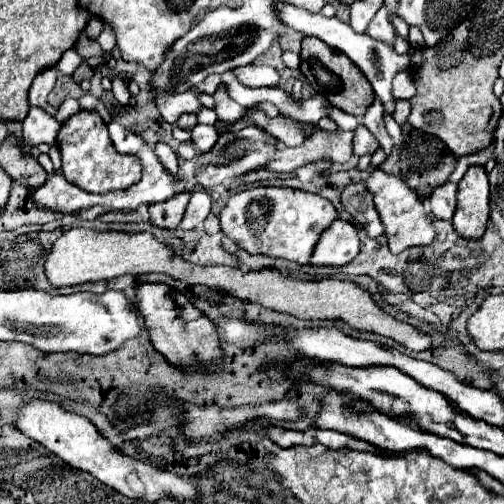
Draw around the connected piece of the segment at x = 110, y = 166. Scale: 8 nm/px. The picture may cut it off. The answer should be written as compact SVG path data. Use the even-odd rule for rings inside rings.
M81 109L79 113L71 115L59 135L57 135L57 145L63 157L63 177L81 187L83 191L89 193L109 193L109 191L117 191L117 189L129 189L131 185L135 185L141 179L141 161L137 155L121 155L119 151L115 151L111 139L109 139L109 131L107 131L107 123L101 119L101 115L97 111L85 111Z

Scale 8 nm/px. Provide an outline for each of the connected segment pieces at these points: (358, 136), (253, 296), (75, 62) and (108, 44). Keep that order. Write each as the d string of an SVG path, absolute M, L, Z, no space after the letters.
M359 125L355 129L355 137L353 137L353 153L355 155L365 155L365 153L375 153L379 147L377 139L369 133L369 129L365 125Z
M69 229L65 231L51 247L51 253L47 255L45 261L45 273L49 277L49 281L55 287L69 287L69 285L79 285L79 283L91 283L91 281L105 281L105 279L113 279L117 275L123 273L167 273L173 279L179 279L187 285L207 285L215 291L223 291L229 293L241 301L251 301L251 303L259 303L263 307L269 307L273 311L283 311L289 315L295 315L299 319L343 319L345 323L349 323L353 329L359 331L373 331L385 337L391 337L395 341L399 341L401 345L405 345L411 351L425 351L431 347L431 335L419 331L417 327L409 325L409 323L401 323L399 319L391 317L389 313L385 313L371 297L371 293L367 289L363 289L361 285L353 283L353 281L339 281L339 279L321 279L321 281L301 281L301 279L293 279L293 277L285 277L281 275L277 269L261 269L261 271L247 271L243 273L239 267L227 267L227 265L195 265L191 261L185 261L183 257L175 255L173 249L169 245L159 243L149 231L141 231L141 233L123 233L123 231L95 231L95 229Z
M67 51L67 53L63 53L61 59L57 61L55 69L57 69L59 73L63 73L63 75L73 75L73 71L79 67L79 63L81 63L81 57L75 57L75 51Z
M103 25L103 31L99 35L99 43L101 43L101 51L111 51L115 47L115 35L111 33L113 29L109 25Z

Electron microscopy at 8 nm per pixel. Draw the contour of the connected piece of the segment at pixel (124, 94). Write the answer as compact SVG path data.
M118 77L118 79L111 79L111 91L113 91L113 97L115 97L115 101L117 103L129 103L129 89L127 89L127 85L121 81L121 79Z

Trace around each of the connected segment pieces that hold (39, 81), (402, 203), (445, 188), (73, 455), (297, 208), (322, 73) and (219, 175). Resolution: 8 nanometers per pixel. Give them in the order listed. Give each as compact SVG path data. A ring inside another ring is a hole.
M45 67L43 71L37 73L37 77L33 79L33 85L29 89L29 103L37 105L37 107L43 107L51 115L55 113L55 107L47 105L47 95L55 87L55 79L57 79L55 69L53 67Z
M375 169L365 185L375 197L375 207L379 211L383 225L385 225L385 233L389 239L391 253L397 255L403 249L413 247L413 245L429 245L435 239L433 219L425 213L423 201L419 199L419 193L411 191L401 177L395 177L395 175L381 171L381 169Z
M447 181L439 187L435 187L429 195L429 203L431 203L431 211L435 217L439 219L451 219L455 205L457 205L457 183Z
M31 399L31 401L23 403L15 411L15 427L29 439L41 443L45 449L49 449L51 453L61 457L67 465L71 465L79 471L91 473L101 483L109 485L111 489L115 489L127 497L139 497L139 499L147 499L147 501L157 501L163 495L171 495L171 497L179 497L179 499L197 497L197 489L191 481L181 479L179 475L175 475L167 469L153 467L145 461L125 455L123 451L115 449L109 443L109 439L103 437L103 433L99 433L99 429L87 417L71 413L71 411L63 409L59 403L45 401L45 399Z
M255 187L229 197L221 211L221 229L247 253L263 253L269 257L283 257L301 265L309 263L309 257L319 241L321 233L339 217L331 201L289 187Z
M303 39L303 49L301 49L301 73L305 75L307 83L323 97L327 97L327 101L335 107L339 107L341 111L361 117L365 115L365 111L371 107L371 103L375 101L373 95L373 87L369 87L369 81L365 79L365 75L361 75L361 71L357 71L357 65L347 57L341 55L341 51L329 47L327 43L321 43L319 39Z
M245 127L241 131L233 131L229 135L221 135L211 151L197 155L195 177L203 187L215 187L231 177L241 177L245 173L263 169L275 155L279 141L273 139L269 133L261 131L259 127Z

